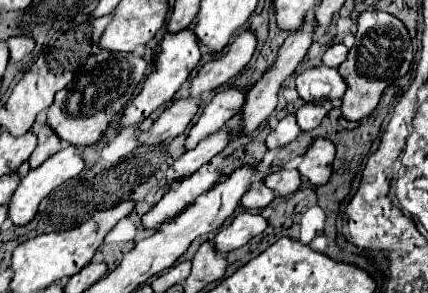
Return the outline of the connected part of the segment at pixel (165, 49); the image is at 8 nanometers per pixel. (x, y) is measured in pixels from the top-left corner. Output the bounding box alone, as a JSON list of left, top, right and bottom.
[121,28,201,128]

